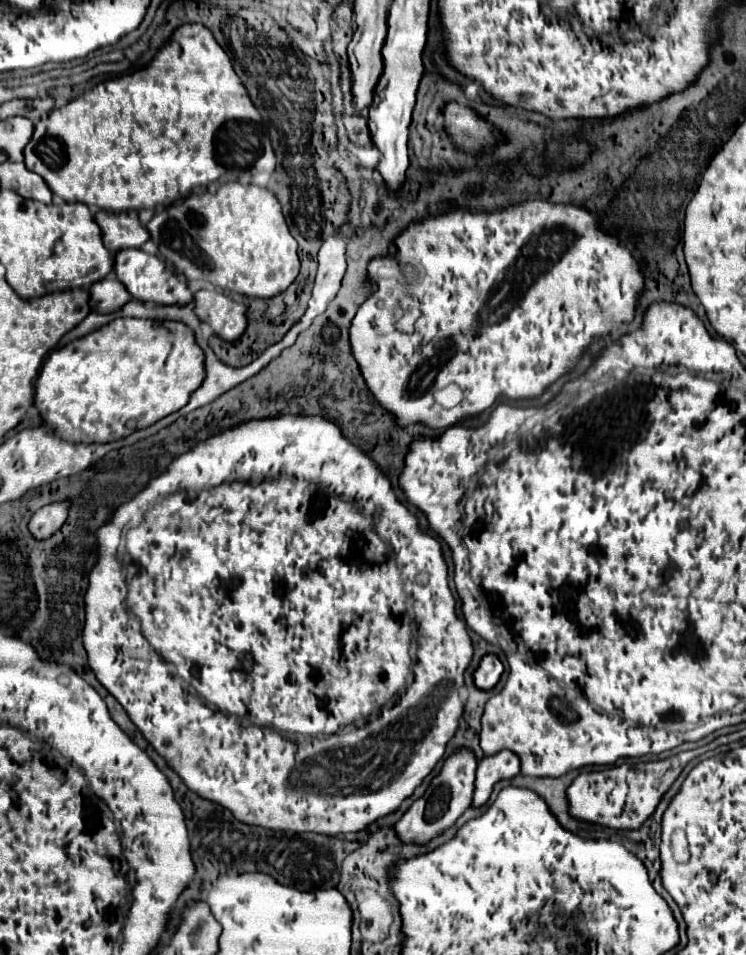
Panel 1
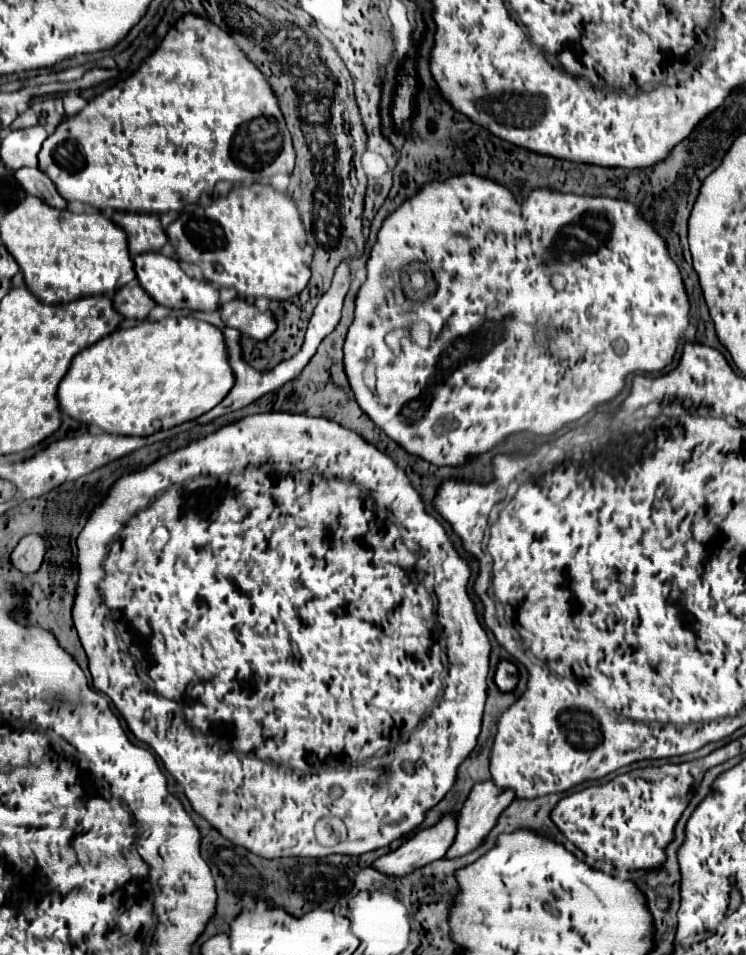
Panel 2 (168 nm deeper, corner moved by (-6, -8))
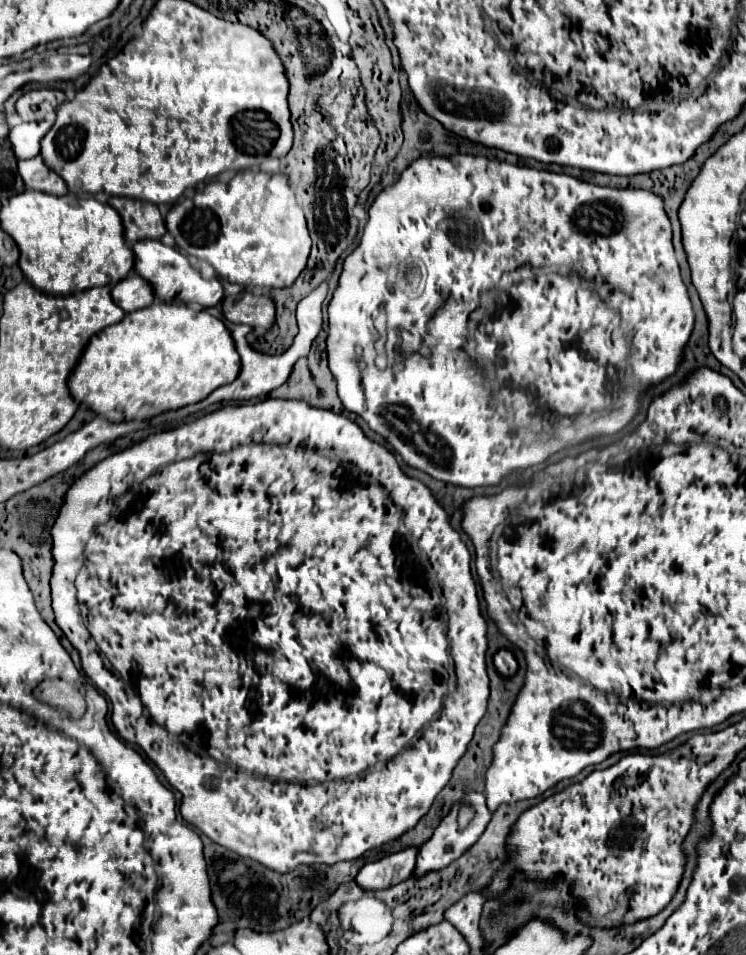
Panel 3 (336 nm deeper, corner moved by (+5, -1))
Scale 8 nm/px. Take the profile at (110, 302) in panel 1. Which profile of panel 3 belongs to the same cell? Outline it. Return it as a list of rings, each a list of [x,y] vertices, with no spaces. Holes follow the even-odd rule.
[[[126,276],[112,288],[112,300],[128,314],[140,308],[146,308],[154,302],[154,292],[152,286],[148,286],[142,276]]]

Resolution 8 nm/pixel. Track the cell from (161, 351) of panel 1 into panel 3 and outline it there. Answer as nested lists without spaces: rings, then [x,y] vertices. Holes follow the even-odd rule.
[[[160,302],[126,314],[118,324],[94,334],[86,346],[86,354],[80,358],[70,376],[70,392],[80,404],[106,416],[110,422],[140,420],[156,416],[164,410],[204,400],[212,390],[234,382],[240,374],[240,368],[240,356],[222,320],[210,316],[204,310],[196,312],[188,306]]]

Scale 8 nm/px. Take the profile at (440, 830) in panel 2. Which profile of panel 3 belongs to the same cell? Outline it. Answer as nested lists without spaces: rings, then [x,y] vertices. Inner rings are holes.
[[[404,848],[398,854],[390,854],[378,862],[370,862],[362,866],[354,882],[368,892],[396,886],[402,880],[410,878],[416,864],[416,854],[418,854],[416,848]]]

